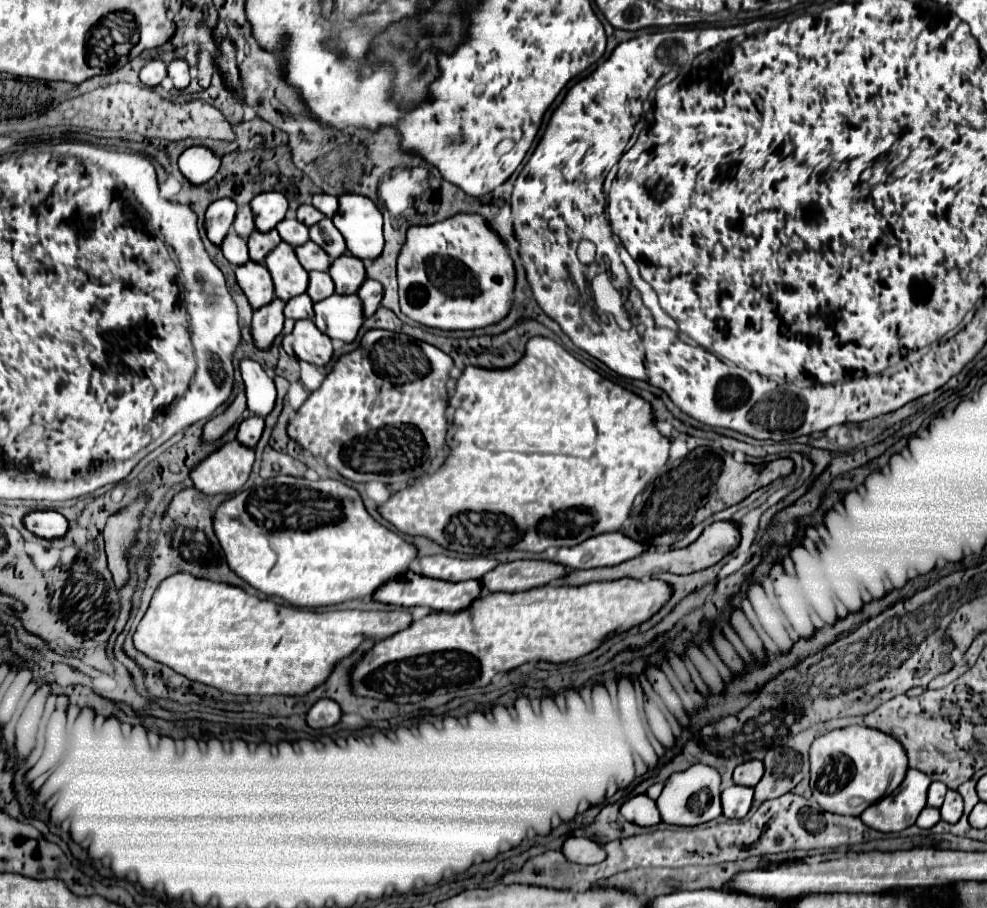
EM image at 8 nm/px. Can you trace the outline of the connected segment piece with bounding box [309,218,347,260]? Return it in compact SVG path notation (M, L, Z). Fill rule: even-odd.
M323 218L319 224L313 224L309 228L309 234L311 234L311 240L319 244L333 260L347 250L343 244L343 234L335 228L331 218Z

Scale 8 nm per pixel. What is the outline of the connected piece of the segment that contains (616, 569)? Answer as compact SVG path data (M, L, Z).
M721 520L703 530L703 534L687 548L681 550L667 550L659 554L657 550L649 550L633 560L627 560L617 566L607 566L607 568L593 568L593 570L573 570L571 576L563 580L563 584L587 584L587 582L597 582L597 580L619 580L619 578L643 578L643 574L659 574L659 572L673 572L673 574L691 574L705 570L709 566L715 566L721 558L725 558L729 552L733 552L741 542L741 532L739 524L735 520Z

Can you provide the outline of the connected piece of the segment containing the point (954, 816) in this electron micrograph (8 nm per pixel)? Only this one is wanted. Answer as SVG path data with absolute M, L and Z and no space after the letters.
M947 790L945 802L943 802L943 806L939 810L941 810L941 820L955 824L963 814L963 798L959 796L959 792Z

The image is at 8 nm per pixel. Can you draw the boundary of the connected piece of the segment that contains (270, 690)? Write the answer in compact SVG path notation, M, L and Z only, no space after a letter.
M177 572L171 578L163 580L157 592L153 594L149 610L137 626L133 644L149 658L167 664L169 668L187 676L189 680L209 684L229 694L305 696L307 692L311 692L311 688L323 684L323 680L331 676L335 664L351 656L365 640L371 638L375 642L381 642L401 632L403 628L409 628L411 622L413 616L407 610L313 612L293 606L281 606L271 600L259 600L257 596L251 596L245 590L231 584L195 578L187 572Z

